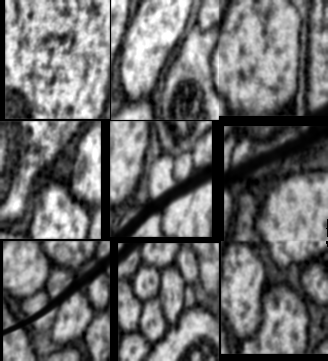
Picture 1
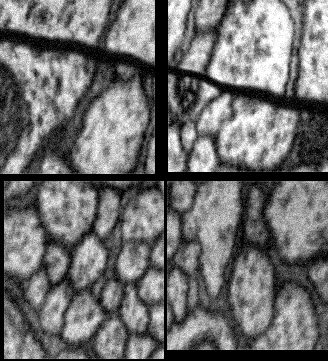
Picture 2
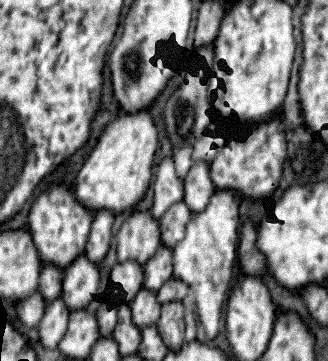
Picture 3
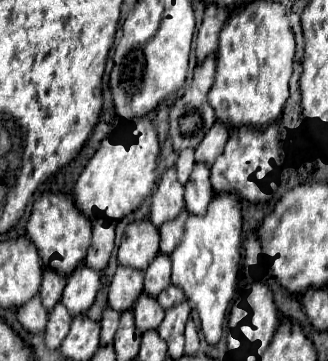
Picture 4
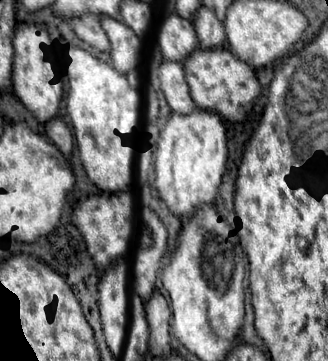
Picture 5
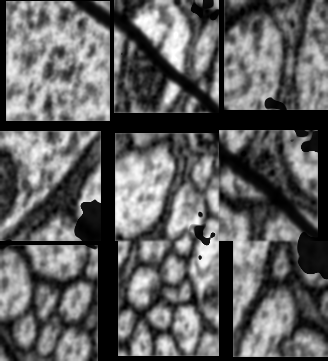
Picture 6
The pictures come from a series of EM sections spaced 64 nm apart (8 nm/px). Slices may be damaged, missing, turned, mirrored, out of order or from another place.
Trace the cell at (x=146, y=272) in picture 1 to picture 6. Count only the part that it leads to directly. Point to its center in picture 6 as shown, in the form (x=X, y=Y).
(x=159, y=316)

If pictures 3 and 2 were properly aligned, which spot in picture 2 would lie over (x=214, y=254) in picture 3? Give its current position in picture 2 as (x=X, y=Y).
(x=220, y=229)

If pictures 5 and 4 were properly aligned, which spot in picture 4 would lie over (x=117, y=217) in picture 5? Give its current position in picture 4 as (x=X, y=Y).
(x=239, y=176)

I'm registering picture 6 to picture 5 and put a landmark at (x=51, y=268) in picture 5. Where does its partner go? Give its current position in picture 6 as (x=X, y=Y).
(x=291, y=172)

